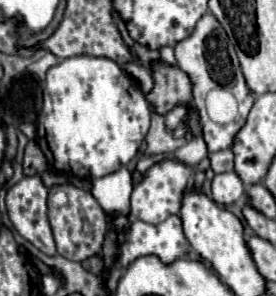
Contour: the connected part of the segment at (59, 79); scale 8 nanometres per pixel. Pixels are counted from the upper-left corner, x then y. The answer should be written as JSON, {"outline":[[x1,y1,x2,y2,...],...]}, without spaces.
{"outline":[[78,55,60,61,46,73,44,107,36,121,36,143,42,149,48,165,56,171,66,171,78,179,100,179,118,171,136,157,150,127,150,105,138,87,138,81,128,75,112,59]]}

